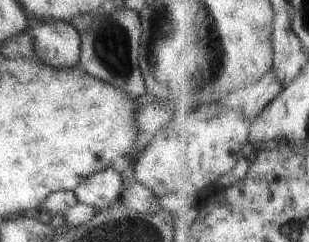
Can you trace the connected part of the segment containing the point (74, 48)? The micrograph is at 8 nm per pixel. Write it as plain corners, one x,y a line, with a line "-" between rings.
39,21
29,26
27,31
33,39
33,47
37,57
43,63
51,63
57,67
79,66
81,37
80,33
69,23
55,21

